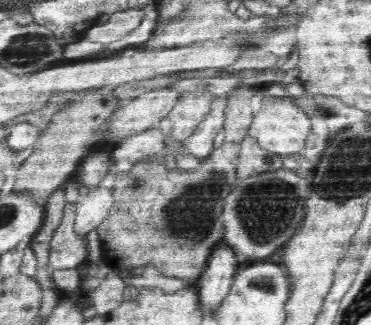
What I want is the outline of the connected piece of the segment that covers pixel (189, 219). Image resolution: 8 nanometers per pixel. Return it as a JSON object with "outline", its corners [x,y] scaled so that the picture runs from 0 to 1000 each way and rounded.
{"outline":[[[668,265],[631,277],[615,295],[604,338],[609,437],[598,455],[582,455],[566,486],[534,511],[534,523],[447,523],[447,511],[410,505],[356,511],[350,529],[323,529],[310,545],[302,575],[307,628],[291,665],[256,702],[275,757],[275,803],[296,818],[302,837],[410,812],[442,849],[485,855],[507,880],[528,874],[569,775],[604,735],[604,677],[596,668],[604,609],[639,560],[647,440],[685,363],[674,320],[679,295],[685,277]]]}

